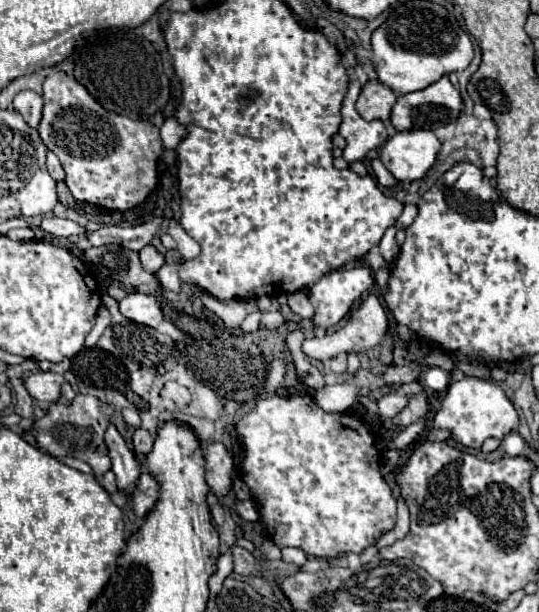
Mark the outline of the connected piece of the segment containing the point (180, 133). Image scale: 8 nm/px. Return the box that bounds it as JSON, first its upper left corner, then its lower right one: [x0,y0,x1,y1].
[159,116,187,150]

